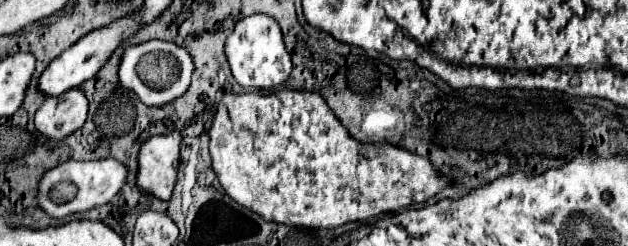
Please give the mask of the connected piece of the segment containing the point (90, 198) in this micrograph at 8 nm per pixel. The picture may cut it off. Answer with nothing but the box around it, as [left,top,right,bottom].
[37,157,127,219]

